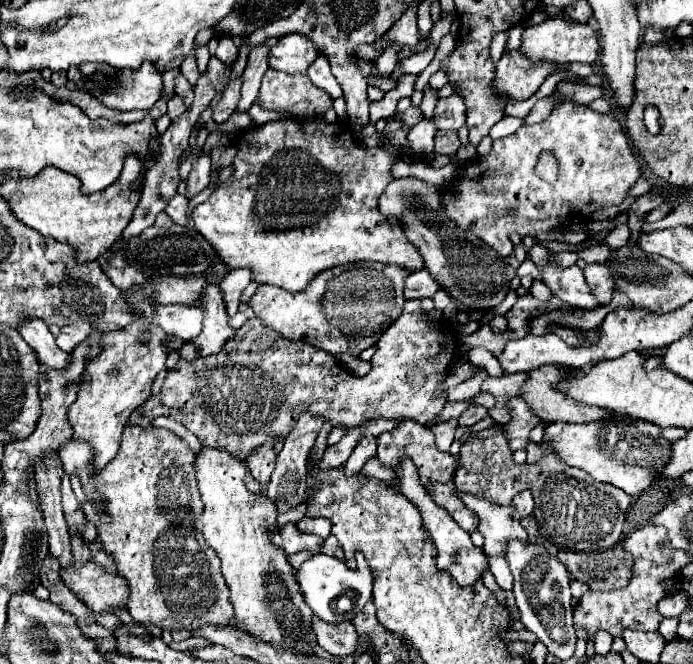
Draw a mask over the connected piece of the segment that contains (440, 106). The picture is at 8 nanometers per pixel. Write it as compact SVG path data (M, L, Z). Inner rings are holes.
M462 96L440 98L431 121L438 130L460 130L466 122L466 104L462 104Z

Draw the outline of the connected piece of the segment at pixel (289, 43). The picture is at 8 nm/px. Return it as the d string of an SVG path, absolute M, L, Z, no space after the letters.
M288 34L270 50L270 68L286 74L306 74L306 68L318 58L318 50L308 36Z

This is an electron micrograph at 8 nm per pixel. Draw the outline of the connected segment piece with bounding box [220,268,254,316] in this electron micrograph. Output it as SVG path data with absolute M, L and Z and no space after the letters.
M240 268L240 270L232 270L222 282L220 288L224 292L226 298L226 308L228 314L234 316L238 312L238 304L240 304L240 296L244 292L244 288L254 280L254 274L250 272L250 268Z

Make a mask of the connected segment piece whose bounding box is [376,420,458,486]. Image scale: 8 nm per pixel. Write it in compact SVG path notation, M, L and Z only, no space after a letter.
M400 420L394 430L380 434L376 440L378 440L378 454L376 456L380 462L394 468L402 456L410 456L414 460L414 466L418 468L418 476L424 486L430 482L450 482L456 472L454 466L456 466L458 458L454 458L450 452L440 452L438 446L434 446L434 434L430 432L430 428L422 426L416 420Z

